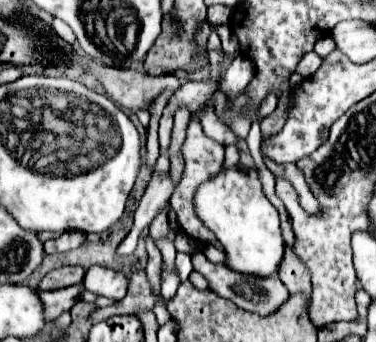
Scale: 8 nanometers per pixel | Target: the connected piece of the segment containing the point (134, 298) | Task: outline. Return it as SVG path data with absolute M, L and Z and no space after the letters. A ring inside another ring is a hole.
M140 270L136 274L132 274L132 278L130 278L128 294L120 302L108 306L108 312L110 312L110 316L136 314L138 310L150 310L154 306L154 302L156 302L156 296L154 296L148 280L146 280L144 270Z

